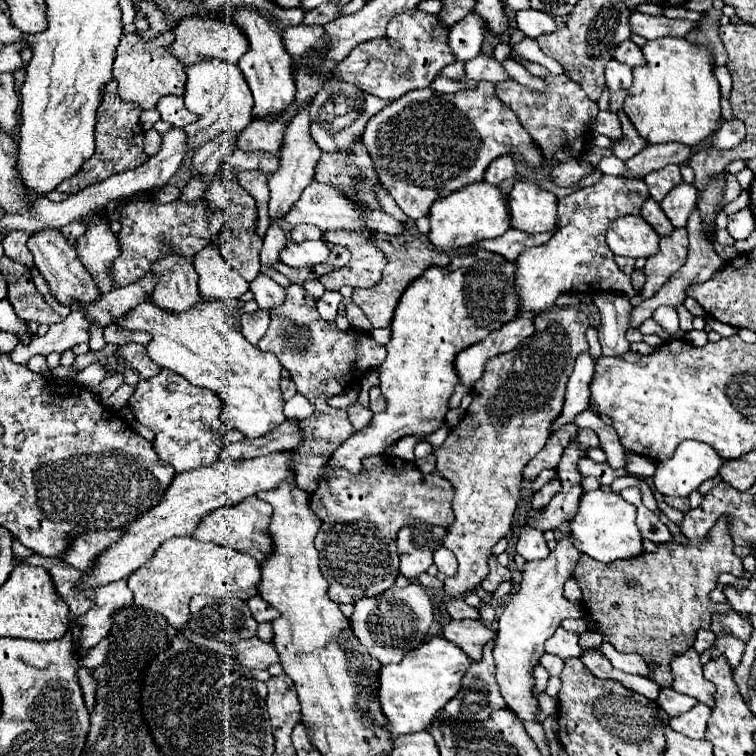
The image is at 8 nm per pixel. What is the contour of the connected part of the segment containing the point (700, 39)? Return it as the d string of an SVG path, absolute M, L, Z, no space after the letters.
M711 9L711 11L703 13L703 19L697 23L697 29L693 29L693 31L689 31L685 35L691 43L699 43L699 45L711 47L715 65L725 65L727 63L727 49L723 47L723 41L719 39L721 17L723 17L723 11Z

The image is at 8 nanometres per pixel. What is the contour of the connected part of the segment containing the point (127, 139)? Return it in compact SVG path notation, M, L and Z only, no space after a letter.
M105 89L103 101L99 105L97 111L97 125L95 125L95 153L91 155L91 159L87 159L83 163L83 167L79 169L77 175L73 175L71 179L65 179L57 191L63 193L77 193L81 189L85 189L87 185L99 183L115 173L123 173L127 169L133 169L137 165L141 165L143 161L147 161L147 155L143 153L143 129L139 125L139 115L141 115L141 107L133 105L133 103L125 103L117 97L117 93L111 93L111 89Z

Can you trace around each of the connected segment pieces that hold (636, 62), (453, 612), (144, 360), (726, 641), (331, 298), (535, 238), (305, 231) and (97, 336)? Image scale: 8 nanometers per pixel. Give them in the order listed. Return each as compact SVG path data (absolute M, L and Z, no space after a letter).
M631 39L623 41L623 43L615 49L613 59L619 61L619 63L625 63L625 65L629 65L629 67L639 67L639 65L645 63L645 57L643 57L641 49L639 49Z
M461 597L459 599L447 599L445 607L453 619L479 619L479 611L469 607Z
M127 343L127 345L119 347L117 357L129 361L143 379L149 379L161 371L161 367L157 363L151 363L151 359L147 355L147 345L141 345L141 343Z
M731 633L719 635L717 641L715 641L715 647L719 649L719 653L723 657L727 657L727 661L729 661L731 667L737 667L739 665L741 655L745 651L745 643L741 639L735 639L735 635L731 635Z
M327 291L319 301L317 301L317 309L319 309L319 315L327 321L333 321L337 317L337 309L339 309L339 303L343 301L341 293L339 291Z
M507 229L507 233L503 233L501 237L479 241L477 247L487 249L487 251L493 251L493 253L499 253L499 255L503 255L509 261L517 261L521 249L541 245L541 243L549 241L549 237L551 237L551 233L527 235L527 233L521 233L521 231L515 231L515 229Z
M297 225L293 231L291 231L291 237L293 241L301 243L301 241L307 241L307 239L321 239L321 231L315 227L315 225Z
M97 323L91 325L91 339L89 339L89 345L91 345L91 351L101 351L107 343L105 343L105 337L103 337L103 327L99 327Z

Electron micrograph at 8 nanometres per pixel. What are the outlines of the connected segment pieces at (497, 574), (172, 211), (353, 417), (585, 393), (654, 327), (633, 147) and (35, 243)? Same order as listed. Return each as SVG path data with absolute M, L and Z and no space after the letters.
M491 555L491 557L489 557L489 573L487 573L487 577L483 579L481 587L483 587L485 591L489 591L489 593L495 593L495 589L497 589L503 581L509 581L509 579L511 579L511 571L509 571L507 567L501 567L501 565L497 563L495 555Z
M149 198L149 202L131 202L125 204L123 209L123 227L119 231L119 243L123 255L115 259L111 275L115 277L117 285L129 285L135 283L135 279L143 279L147 275L151 263L165 251L169 251L169 245L173 245L181 255L193 257L197 251L201 251L223 227L223 215L211 213L207 209L207 201L201 201L197 205L187 205L187 203L167 203L159 205L154 198Z
M355 403L355 405L351 405L351 407L347 409L347 413L349 413L351 425L353 425L357 431L363 431L363 429L367 429L367 425L371 425L373 413L371 413L369 407L361 407L359 403Z
M589 353L579 355L575 361L575 369L571 373L571 379L567 383L563 411L551 427L553 431L565 423L571 423L577 413L589 409L589 383L591 383L593 371L595 371L595 359Z
M653 318L646 319L639 327L639 330L643 335L650 335L650 334L655 334L655 335L661 335L665 341L669 341L671 339L671 335L669 333L665 333L655 321L653 321Z
M623 109L619 111L619 119L621 119L621 125L623 125L623 139L613 143L613 153L619 159L627 161L627 159L635 157L639 151L643 151L643 147L647 147L649 143L639 135L639 131L635 131L635 125L627 119Z
M47 227L47 231L31 233L31 237L27 241L27 247L35 257L35 265L37 265L39 273L45 277L45 281L49 283L53 295L61 303L69 305L73 299L83 301L83 303L93 303L93 301L99 299L99 289L97 289L95 281L85 271L85 267L77 259L75 249L67 243L67 239L63 239L63 235L61 235L61 231L57 227Z

